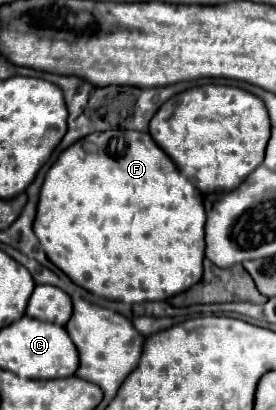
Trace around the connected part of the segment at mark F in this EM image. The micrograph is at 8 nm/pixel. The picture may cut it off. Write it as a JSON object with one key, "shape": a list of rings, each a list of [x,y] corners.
{"shape":[[[111,130],[111,132],[95,132],[91,136],[85,136],[83,140],[69,146],[57,162],[51,166],[51,170],[45,176],[41,198],[37,206],[37,218],[33,224],[33,230],[47,254],[47,258],[61,268],[77,286],[109,298],[109,300],[121,300],[121,302],[147,302],[147,300],[167,300],[175,294],[181,294],[189,290],[193,284],[197,284],[203,276],[203,258],[205,258],[205,208],[203,208],[203,196],[201,192],[175,168],[173,160],[151,140],[147,132],[123,132],[123,130]]]}

